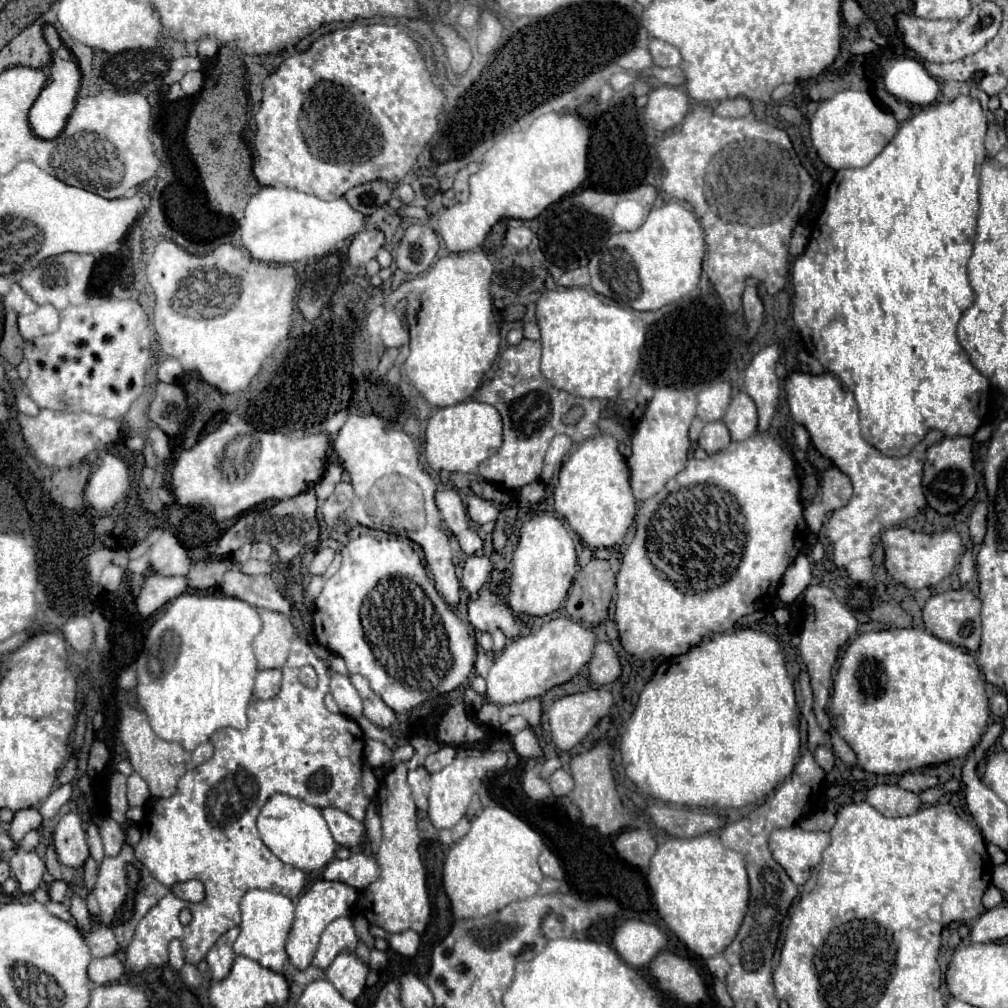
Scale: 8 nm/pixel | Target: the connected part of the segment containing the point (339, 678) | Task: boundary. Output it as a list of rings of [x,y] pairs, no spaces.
[[[332,674],[330,690],[332,690],[332,696],[342,714],[346,714],[352,720],[362,718],[362,700],[360,700],[360,694],[356,692],[356,688],[350,684],[348,676]]]

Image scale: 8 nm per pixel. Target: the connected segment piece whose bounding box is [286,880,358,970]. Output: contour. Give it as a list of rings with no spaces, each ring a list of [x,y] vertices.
[[[318,880],[312,884],[310,890],[306,890],[298,904],[296,904],[296,916],[294,916],[294,924],[292,924],[292,930],[290,930],[290,936],[288,936],[288,942],[286,942],[286,954],[290,958],[290,962],[304,970],[314,954],[316,954],[316,948],[318,948],[318,940],[320,940],[320,934],[324,932],[324,928],[340,918],[340,916],[350,916],[352,910],[354,910],[354,904],[356,904],[356,898],[358,898],[358,892],[356,888],[344,884],[344,882],[328,882],[328,880]]]

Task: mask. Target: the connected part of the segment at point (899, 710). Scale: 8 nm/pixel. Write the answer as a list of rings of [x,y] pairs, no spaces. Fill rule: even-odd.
[[[902,628],[902,630],[880,630],[880,632],[864,632],[858,638],[854,638],[846,654],[840,662],[838,674],[834,678],[834,694],[832,694],[832,716],[836,722],[836,732],[848,742],[848,746],[854,750],[858,758],[858,766],[864,768],[866,772],[874,774],[904,774],[908,770],[916,770],[922,766],[932,766],[932,764],[942,764],[952,758],[960,758],[968,754],[982,738],[986,732],[986,722],[988,722],[988,696],[984,690],[984,680],[980,678],[980,668],[974,660],[974,656],[950,642],[944,642],[930,634],[928,630],[922,628]]]

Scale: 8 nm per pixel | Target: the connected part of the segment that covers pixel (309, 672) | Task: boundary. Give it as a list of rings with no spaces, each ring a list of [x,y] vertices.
[[[310,664],[302,666],[300,672],[298,672],[298,680],[300,680],[304,686],[308,686],[308,688],[316,688],[316,686],[318,686],[318,674],[316,674],[316,668],[310,666]]]

